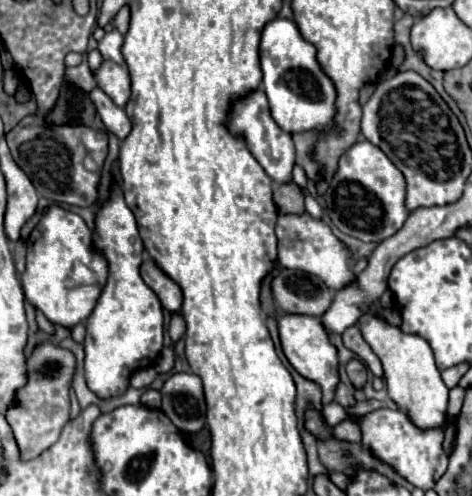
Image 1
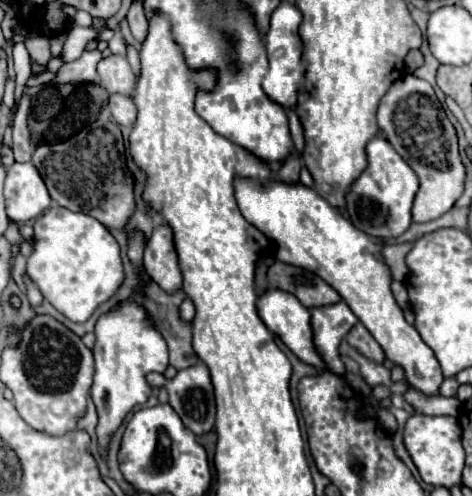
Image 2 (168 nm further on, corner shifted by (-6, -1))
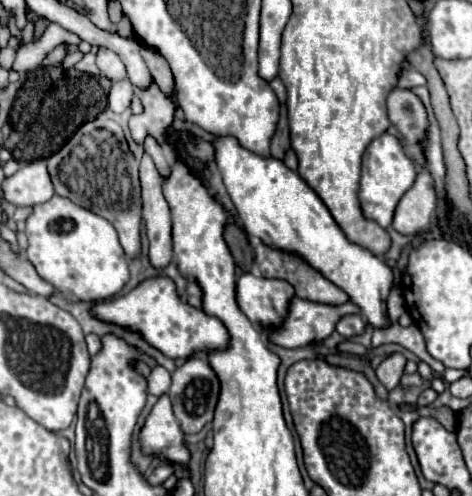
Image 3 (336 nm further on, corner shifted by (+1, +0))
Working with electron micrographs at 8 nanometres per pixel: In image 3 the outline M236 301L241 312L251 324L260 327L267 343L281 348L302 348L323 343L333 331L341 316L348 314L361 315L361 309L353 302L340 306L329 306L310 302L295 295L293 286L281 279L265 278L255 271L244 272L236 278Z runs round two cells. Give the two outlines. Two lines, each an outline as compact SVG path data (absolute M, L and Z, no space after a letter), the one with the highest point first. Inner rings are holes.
M255 271L244 272L236 278L236 301L241 312L247 316L251 324L260 327L275 326L283 322L291 298L295 296L293 286L281 279L265 278Z
M295 295L289 302L287 315L285 315L283 322L263 328L261 332L267 343L276 344L281 346L281 348L308 347L313 344L323 343L323 340L335 331L339 318L348 314L361 315L361 309L350 301L340 306L329 306L318 302L310 302L310 300L305 300Z

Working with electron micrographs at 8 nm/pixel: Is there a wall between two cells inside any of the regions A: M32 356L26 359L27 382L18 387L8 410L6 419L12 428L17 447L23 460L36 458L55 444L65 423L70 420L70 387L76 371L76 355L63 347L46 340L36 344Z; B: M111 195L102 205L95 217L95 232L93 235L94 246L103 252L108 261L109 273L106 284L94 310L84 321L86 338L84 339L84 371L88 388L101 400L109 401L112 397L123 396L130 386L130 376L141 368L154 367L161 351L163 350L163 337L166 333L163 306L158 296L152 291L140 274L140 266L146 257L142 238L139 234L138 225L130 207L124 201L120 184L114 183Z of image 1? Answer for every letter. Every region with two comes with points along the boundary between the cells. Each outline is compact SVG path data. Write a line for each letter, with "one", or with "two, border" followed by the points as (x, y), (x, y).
A: one
B: one

